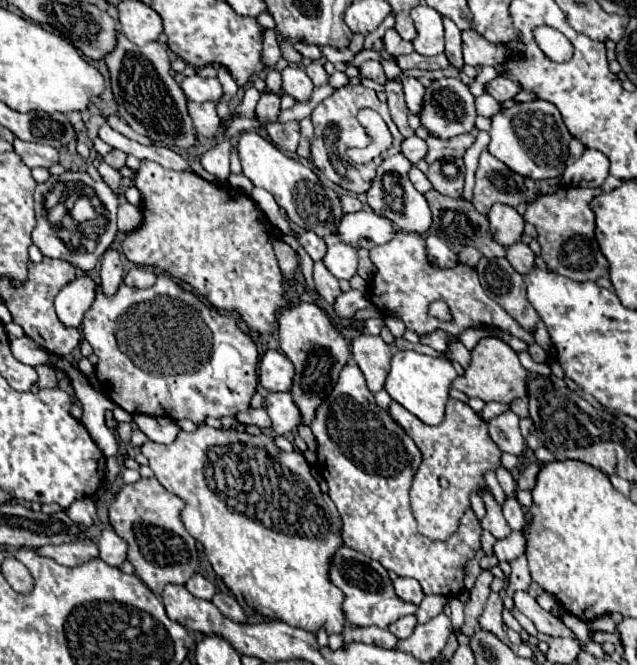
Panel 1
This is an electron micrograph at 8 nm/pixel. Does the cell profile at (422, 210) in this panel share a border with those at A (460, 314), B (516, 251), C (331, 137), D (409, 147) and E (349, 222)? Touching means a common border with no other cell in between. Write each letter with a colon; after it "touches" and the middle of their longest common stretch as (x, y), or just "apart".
A: touches (412, 232)
B: apart
C: touches (376, 169)
D: touches (406, 158)
E: touches (386, 218)

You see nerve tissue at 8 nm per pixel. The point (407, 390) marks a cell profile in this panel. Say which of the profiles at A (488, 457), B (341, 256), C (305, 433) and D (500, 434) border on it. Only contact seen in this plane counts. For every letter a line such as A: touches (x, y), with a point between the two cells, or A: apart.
A: touches (418, 417)
B: apart
C: apart
D: apart

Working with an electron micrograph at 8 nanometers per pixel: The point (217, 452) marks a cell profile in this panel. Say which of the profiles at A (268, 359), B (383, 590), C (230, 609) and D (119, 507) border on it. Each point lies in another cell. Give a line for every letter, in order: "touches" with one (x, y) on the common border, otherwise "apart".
A: apart
B: touches (338, 586)
C: touches (237, 598)
D: touches (181, 510)

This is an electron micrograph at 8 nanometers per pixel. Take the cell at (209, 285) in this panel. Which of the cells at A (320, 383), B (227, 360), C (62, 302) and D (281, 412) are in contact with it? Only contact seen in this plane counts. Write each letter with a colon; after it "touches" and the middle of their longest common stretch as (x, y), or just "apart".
A: touches (277, 316)
B: touches (216, 308)
C: apart
D: apart

